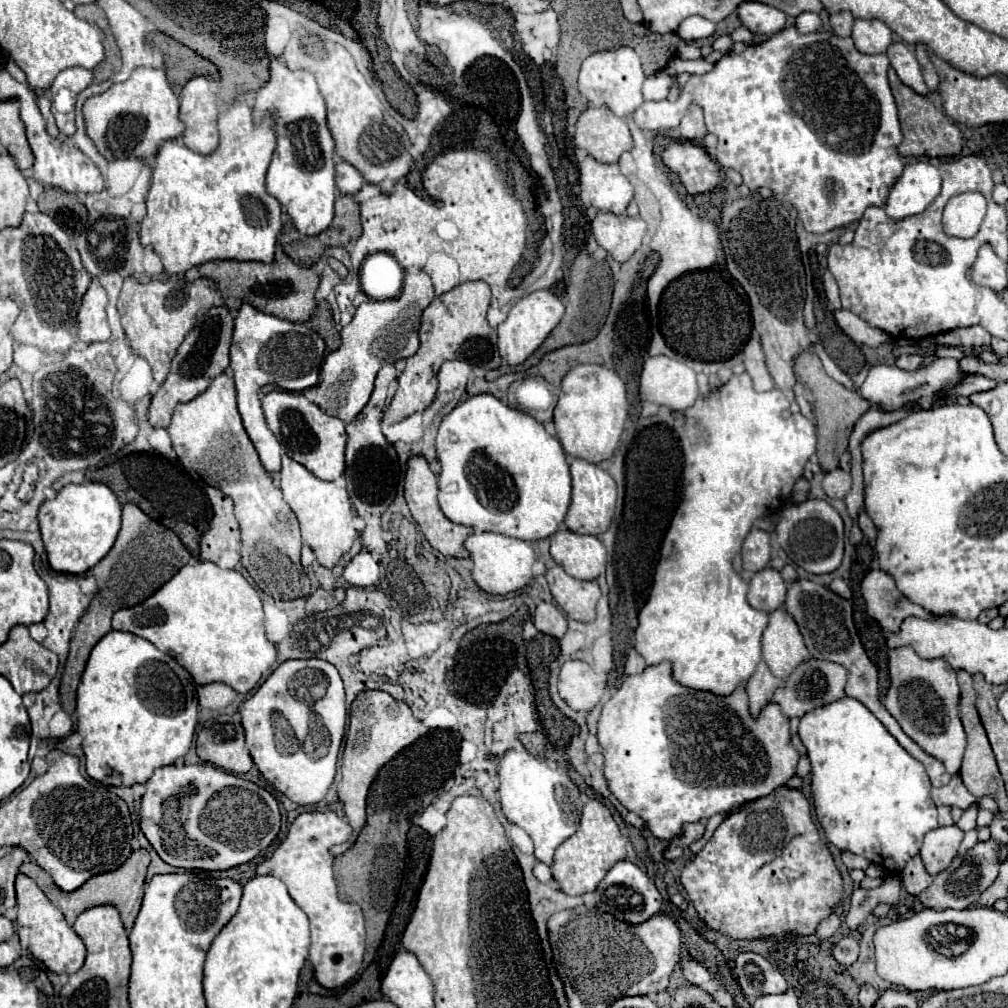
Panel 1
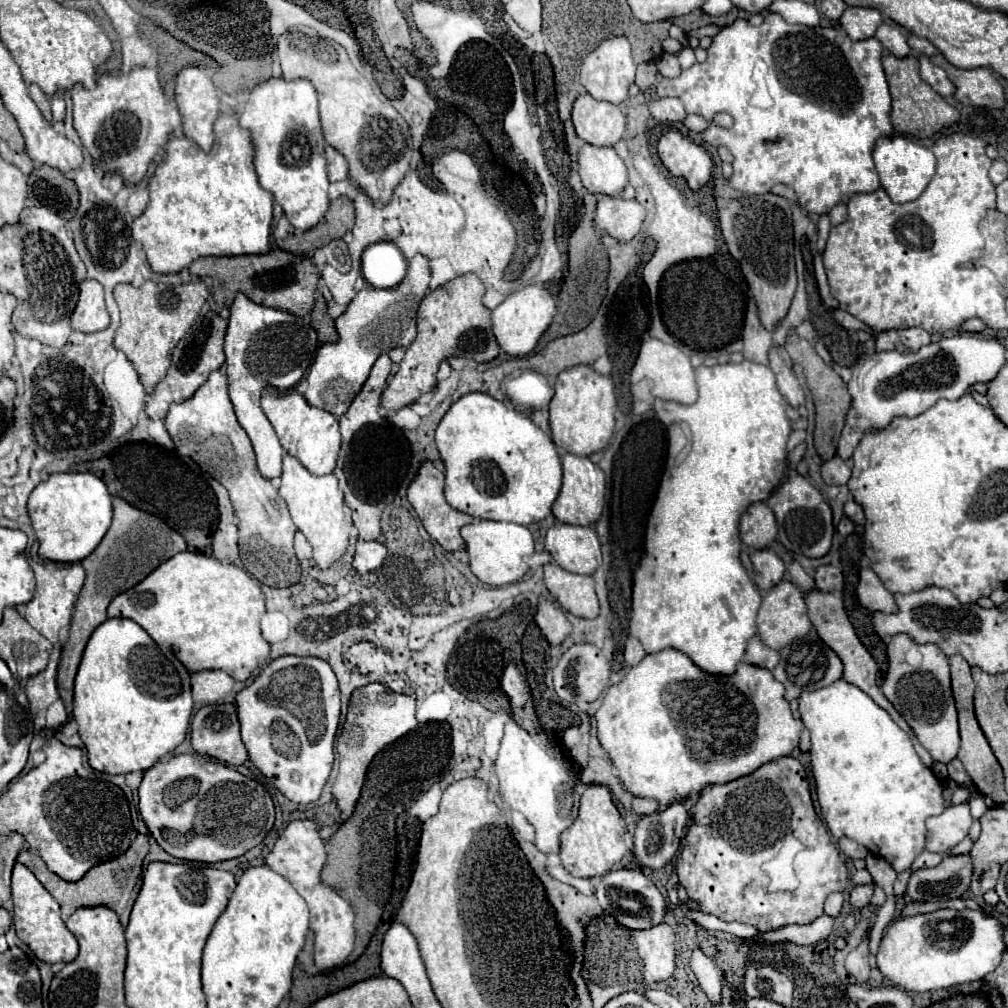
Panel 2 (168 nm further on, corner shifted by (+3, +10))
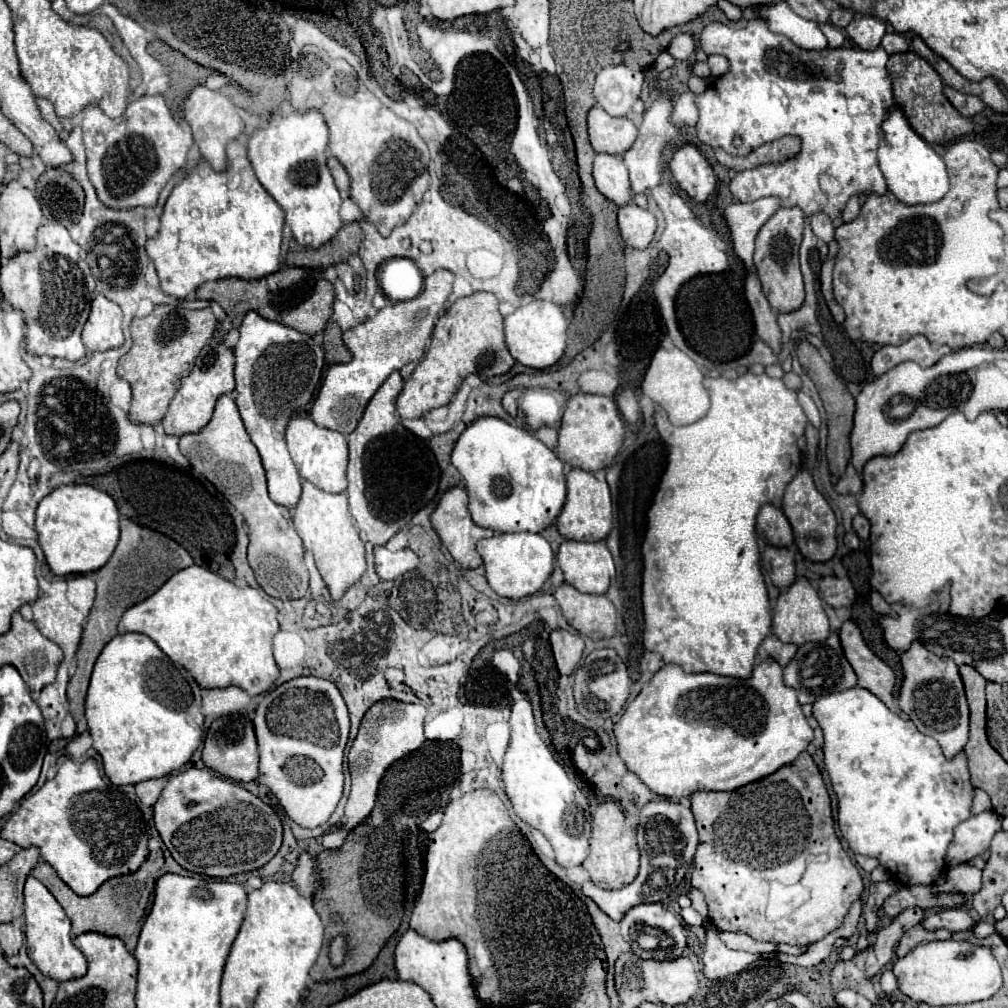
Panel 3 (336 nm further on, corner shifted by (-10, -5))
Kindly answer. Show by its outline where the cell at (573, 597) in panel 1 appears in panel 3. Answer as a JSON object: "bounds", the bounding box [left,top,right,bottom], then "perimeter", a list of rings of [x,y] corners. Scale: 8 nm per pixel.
{"bounds":[556,583,616,639],"perimeter":[[[564,583],[556,589],[562,615],[580,635],[590,639],[610,639],[616,625],[616,609],[606,595],[586,595]]]}

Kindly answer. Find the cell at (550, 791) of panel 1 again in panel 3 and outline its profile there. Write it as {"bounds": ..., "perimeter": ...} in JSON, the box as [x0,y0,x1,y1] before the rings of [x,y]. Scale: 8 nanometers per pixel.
{"bounds":[502,695,590,867],"perimeter":[[[526,695],[512,703],[510,713],[510,743],[502,763],[502,781],[504,791],[514,807],[514,813],[542,831],[546,839],[552,843],[556,861],[562,867],[580,865],[588,855],[588,839],[590,839],[590,805],[580,787],[566,775],[566,771],[552,757],[546,743],[536,733],[532,705]]]}

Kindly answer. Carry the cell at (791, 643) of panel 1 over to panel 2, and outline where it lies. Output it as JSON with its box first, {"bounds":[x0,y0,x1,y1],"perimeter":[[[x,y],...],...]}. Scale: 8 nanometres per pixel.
{"bounds":[757,582,811,650],"perimeter":[[[779,582],[765,598],[757,614],[757,632],[765,646],[773,650],[783,650],[793,640],[805,636],[811,628],[811,622],[807,618],[807,606],[803,602],[803,594],[791,584],[791,582]]]}

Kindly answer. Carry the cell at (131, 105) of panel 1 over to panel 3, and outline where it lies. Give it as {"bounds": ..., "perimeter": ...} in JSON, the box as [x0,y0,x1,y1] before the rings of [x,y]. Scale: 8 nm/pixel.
{"bounds":[82,97,192,209],"perimeter":[[[140,97],[132,101],[122,119],[106,117],[98,107],[82,111],[88,177],[98,199],[110,209],[154,207],[168,179],[186,165],[192,133],[184,131],[166,107],[164,97]]]}

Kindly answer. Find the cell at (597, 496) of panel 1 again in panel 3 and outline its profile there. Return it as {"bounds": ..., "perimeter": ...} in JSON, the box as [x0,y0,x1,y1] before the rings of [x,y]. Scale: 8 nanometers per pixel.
{"bounds":[556,469,612,539],"perimeter":[[[572,469],[566,475],[566,501],[560,515],[556,517],[556,527],[566,539],[606,539],[612,529],[612,505],[608,483],[598,481],[588,471]]]}

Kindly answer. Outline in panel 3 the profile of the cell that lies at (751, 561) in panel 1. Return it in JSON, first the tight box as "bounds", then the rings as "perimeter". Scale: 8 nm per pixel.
{"bounds":[756,503,794,547],"perimeter":[[[770,503],[760,509],[758,519],[756,519],[756,531],[762,533],[762,539],[768,545],[790,547],[794,541],[792,527],[790,527],[784,511],[780,507],[770,505]]]}

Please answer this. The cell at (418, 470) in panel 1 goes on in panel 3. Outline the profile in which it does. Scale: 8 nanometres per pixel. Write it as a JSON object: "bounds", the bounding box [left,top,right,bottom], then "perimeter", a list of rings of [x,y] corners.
{"bounds":[432,487,494,569],"perimeter":[[[452,487],[444,493],[444,497],[440,499],[438,507],[432,513],[432,527],[438,533],[438,537],[442,539],[444,547],[450,551],[450,555],[454,557],[454,561],[458,561],[464,569],[476,569],[482,565],[482,557],[476,551],[476,541],[484,539],[484,537],[492,537],[494,533],[490,529],[478,527],[470,513],[468,513],[468,495],[462,487]]]}

